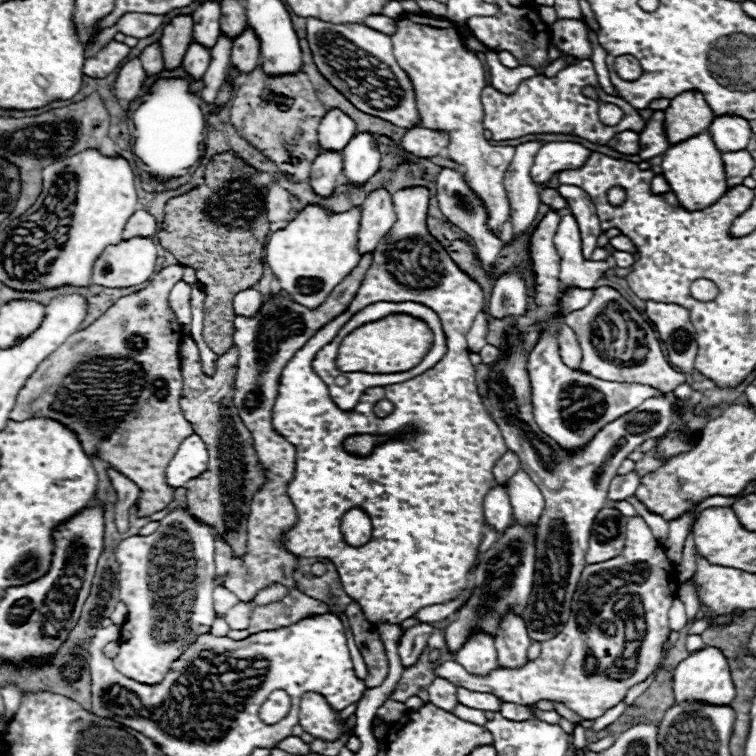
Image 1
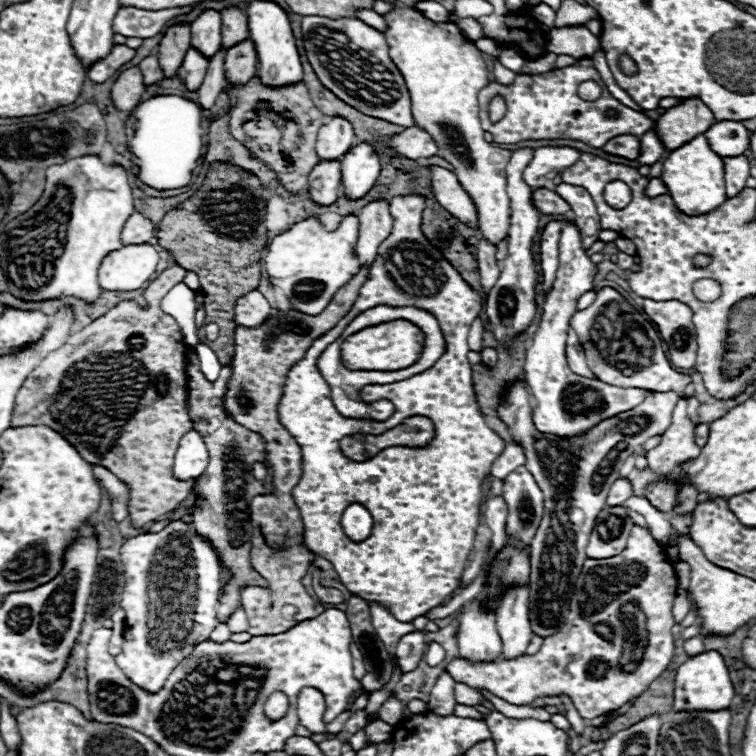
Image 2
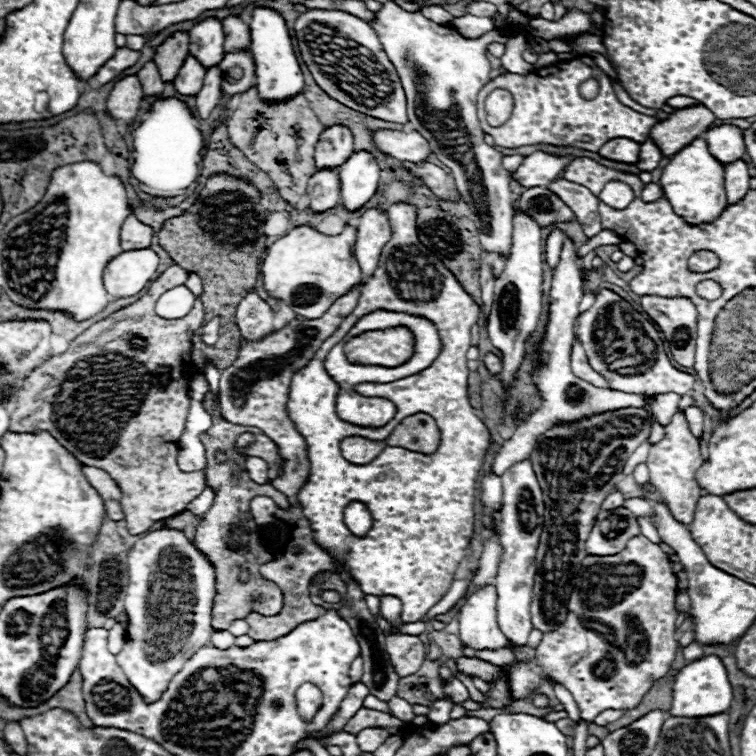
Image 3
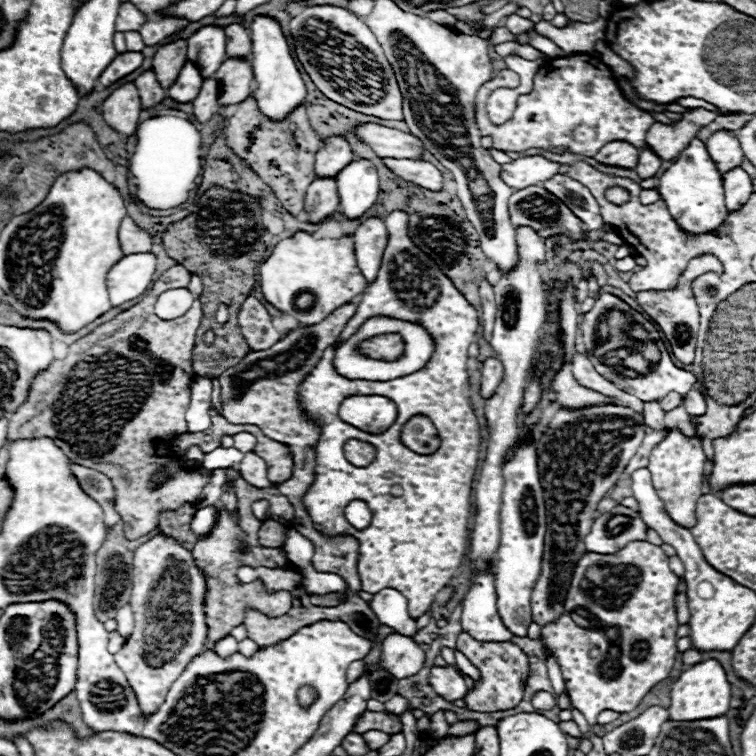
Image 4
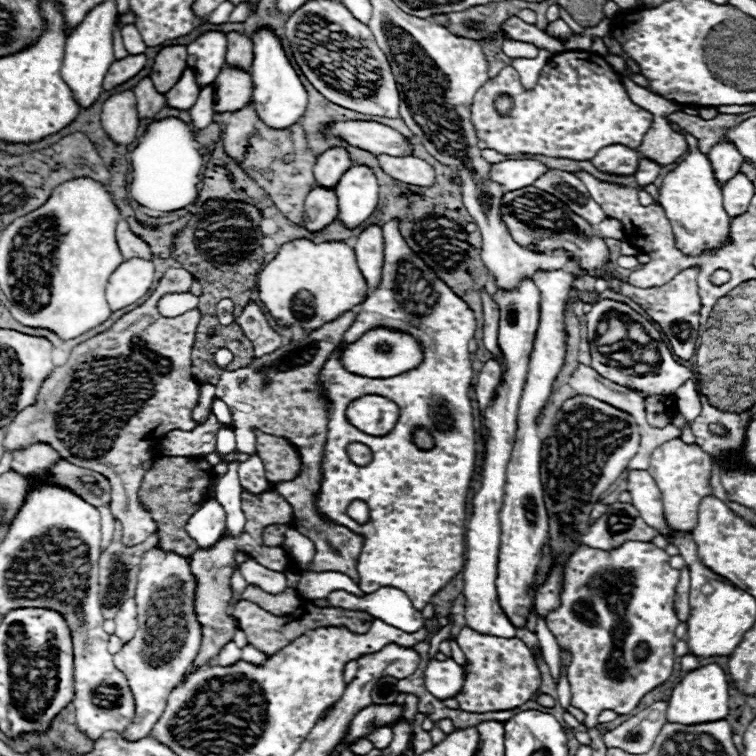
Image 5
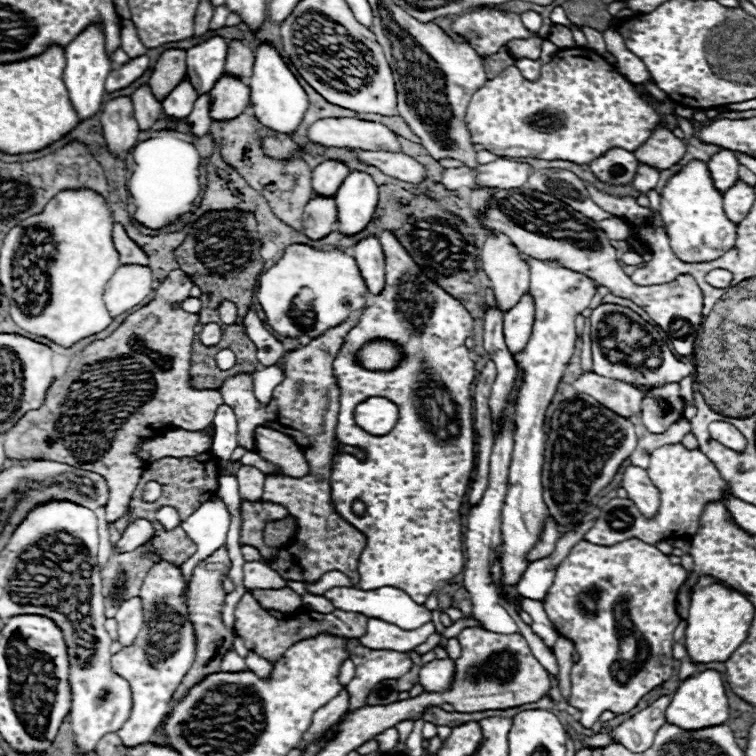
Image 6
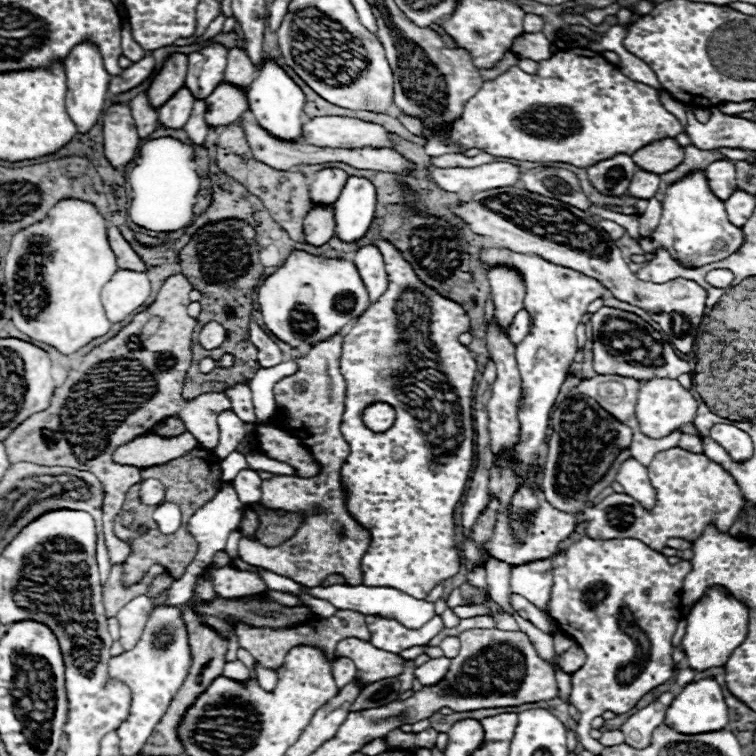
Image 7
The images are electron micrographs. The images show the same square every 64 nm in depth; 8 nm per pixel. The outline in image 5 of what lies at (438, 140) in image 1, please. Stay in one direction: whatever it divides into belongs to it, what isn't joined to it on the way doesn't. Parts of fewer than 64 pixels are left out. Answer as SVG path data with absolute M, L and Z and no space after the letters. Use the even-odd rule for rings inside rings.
M348 120L332 126L332 134L340 136L352 146L368 150L372 154L388 156L412 156L412 144L400 132L378 122Z

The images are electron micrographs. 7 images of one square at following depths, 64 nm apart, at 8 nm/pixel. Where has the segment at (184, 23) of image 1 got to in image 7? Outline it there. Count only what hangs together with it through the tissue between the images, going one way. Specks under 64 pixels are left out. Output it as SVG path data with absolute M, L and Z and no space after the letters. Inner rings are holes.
M170 54L164 60L162 68L156 72L148 88L148 98L154 108L160 108L178 88L184 86L186 68L188 68L186 54Z

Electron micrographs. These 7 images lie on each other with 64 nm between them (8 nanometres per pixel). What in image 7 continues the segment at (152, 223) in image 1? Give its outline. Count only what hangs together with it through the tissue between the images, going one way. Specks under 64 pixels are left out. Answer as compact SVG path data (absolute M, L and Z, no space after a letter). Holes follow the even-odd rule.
M116 226L108 228L108 242L112 252L116 254L116 262L118 268L126 268L126 270L146 270L146 264L142 262L142 258L132 250L132 246L124 240L124 236L120 234L120 230Z

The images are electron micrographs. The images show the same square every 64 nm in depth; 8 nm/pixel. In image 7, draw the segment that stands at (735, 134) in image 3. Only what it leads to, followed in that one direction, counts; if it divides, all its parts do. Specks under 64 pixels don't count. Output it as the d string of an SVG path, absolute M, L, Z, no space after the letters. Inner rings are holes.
M730 158L712 162L706 168L706 178L710 182L710 190L722 200L726 200L732 190L736 190L736 166Z

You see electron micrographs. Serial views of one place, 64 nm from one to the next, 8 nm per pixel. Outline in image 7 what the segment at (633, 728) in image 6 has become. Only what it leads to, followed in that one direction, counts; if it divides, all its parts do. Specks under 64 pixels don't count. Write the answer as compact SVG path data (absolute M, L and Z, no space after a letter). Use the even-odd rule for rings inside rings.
M666 692L658 700L654 700L650 706L646 706L646 708L638 710L634 716L630 716L620 726L620 732L624 734L624 742L632 748L648 746L656 726L664 724L664 716L666 716L666 710L672 704L672 700L674 700L674 694Z

